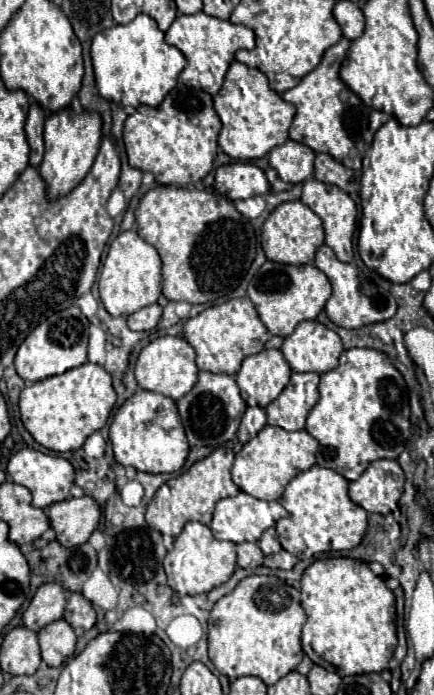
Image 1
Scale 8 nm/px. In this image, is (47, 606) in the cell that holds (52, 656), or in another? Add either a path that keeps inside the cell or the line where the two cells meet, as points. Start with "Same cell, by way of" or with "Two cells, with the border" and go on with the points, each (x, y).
Two cells, with the border (38, 633), (39, 630), (47, 626), (47, 624), (51, 624), (51, 622), (55, 622), (55, 620), (60, 620), (61, 618), (63, 618)

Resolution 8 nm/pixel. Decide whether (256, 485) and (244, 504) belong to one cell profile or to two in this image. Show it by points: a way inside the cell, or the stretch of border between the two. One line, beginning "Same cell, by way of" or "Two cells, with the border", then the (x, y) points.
Two cells, with the border (240, 491), (247, 492), (247, 494), (250, 494), (255, 498), (260, 498), (261, 500), (280, 501)

